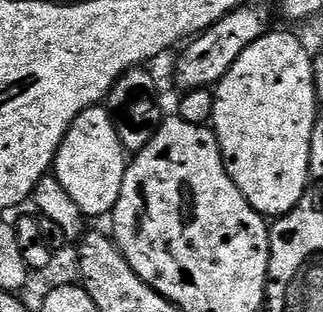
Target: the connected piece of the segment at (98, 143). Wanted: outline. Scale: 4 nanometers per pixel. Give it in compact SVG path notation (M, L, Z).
M93 107L82 111L82 115L74 119L70 131L66 131L58 147L54 176L58 183L62 183L62 187L66 187L66 195L70 195L74 203L78 203L85 218L107 218L111 214L118 203L126 170L126 154L118 139L118 131L114 131L114 123L107 108Z

